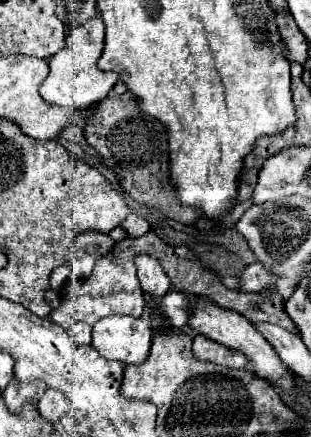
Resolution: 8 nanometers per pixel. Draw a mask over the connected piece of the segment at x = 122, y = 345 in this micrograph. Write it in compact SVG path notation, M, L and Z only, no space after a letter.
M110 315L106 319L100 319L92 329L92 347L106 359L116 359L124 365L140 365L150 355L150 343L152 343L152 331L150 323L146 323L146 317L126 317L126 315Z

